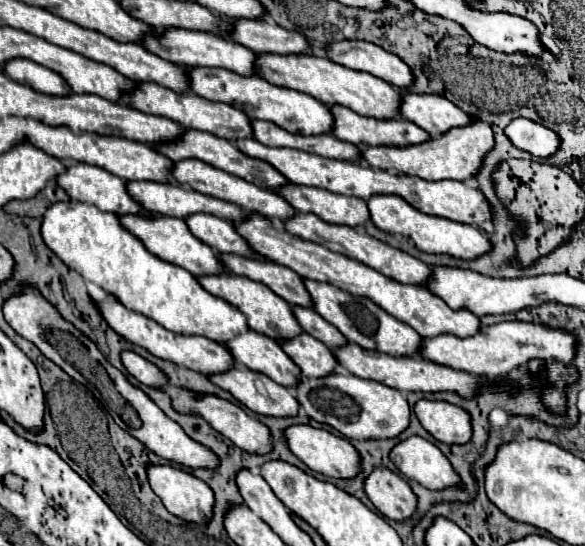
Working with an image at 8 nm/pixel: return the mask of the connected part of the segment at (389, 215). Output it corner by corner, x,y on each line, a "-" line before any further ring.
372,195
368,199
368,209
370,209
370,221
378,229
388,231
388,233
406,235
416,243
416,247
420,251
426,251
426,253
450,253
458,259
476,259
490,249
490,241
478,227
434,217
434,215
426,215
426,213
410,207
398,195

